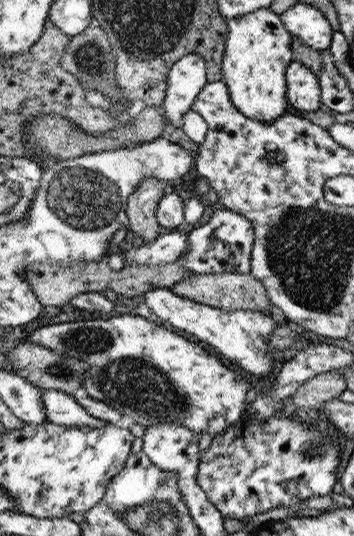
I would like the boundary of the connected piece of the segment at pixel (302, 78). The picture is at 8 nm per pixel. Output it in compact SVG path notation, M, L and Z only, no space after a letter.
M293 60L287 68L287 102L290 109L316 112L320 108L321 86L315 72L298 60Z

